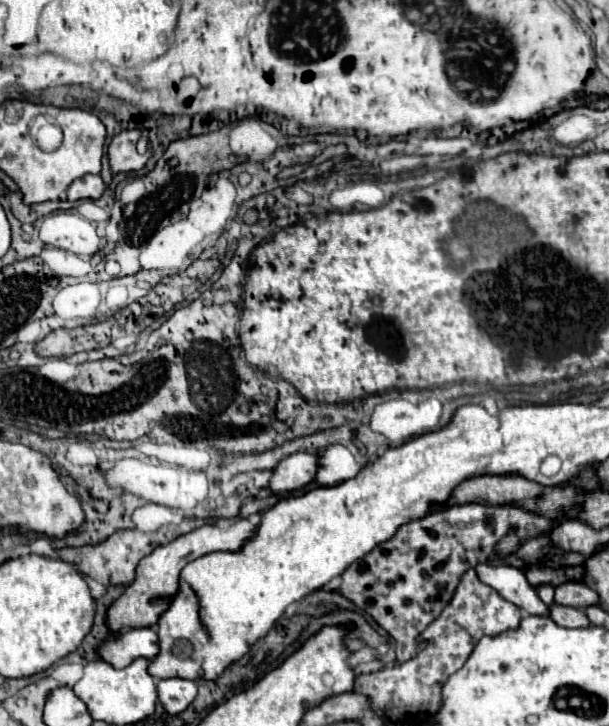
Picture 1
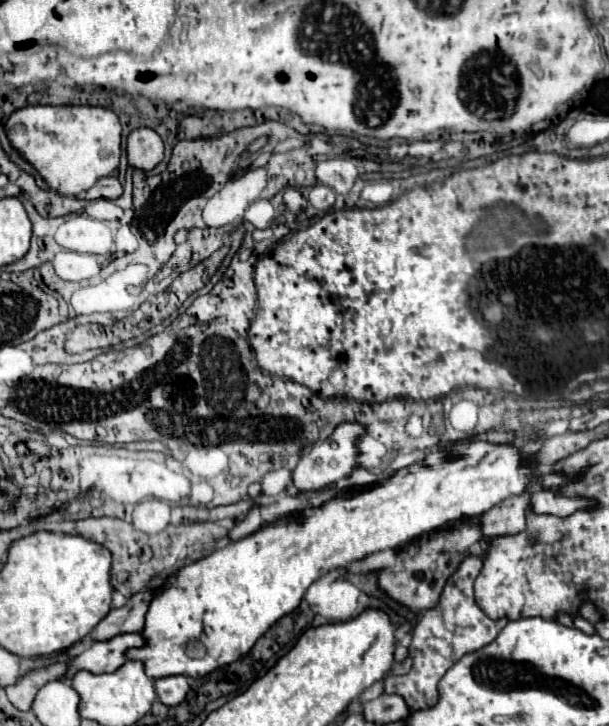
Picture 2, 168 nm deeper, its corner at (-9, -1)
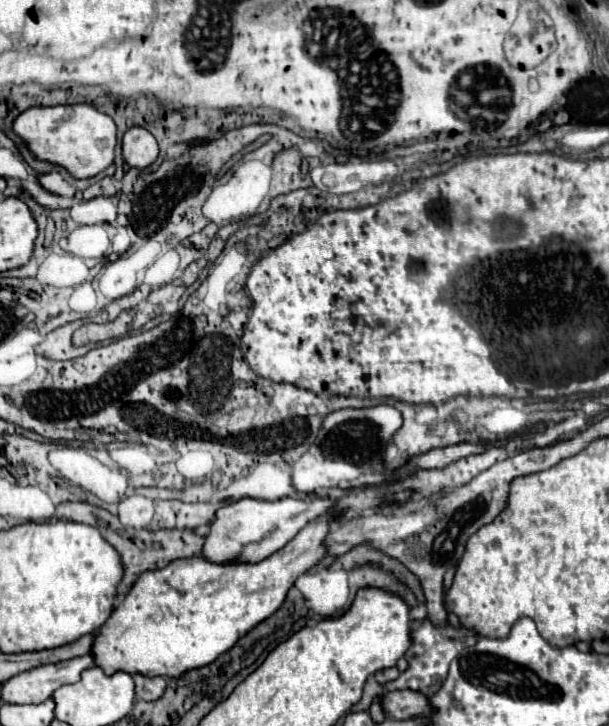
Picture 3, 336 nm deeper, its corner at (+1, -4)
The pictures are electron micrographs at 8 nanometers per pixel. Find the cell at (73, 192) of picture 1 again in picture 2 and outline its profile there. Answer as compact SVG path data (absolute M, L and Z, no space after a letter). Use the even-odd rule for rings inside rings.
M105 176L105 178L99 178L89 190L87 190L87 200L97 200L97 198L109 198L109 200L115 200L123 194L123 186L121 182L115 178L115 176Z

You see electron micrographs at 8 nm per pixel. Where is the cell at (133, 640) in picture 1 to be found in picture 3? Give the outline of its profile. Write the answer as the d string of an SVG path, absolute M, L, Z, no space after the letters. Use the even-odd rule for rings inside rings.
M87 653L85 657L75 657L69 661L59 661L53 665L39 665L37 669L29 669L29 673L19 673L17 677L11 677L9 681L5 681L5 685L1 685L1 697L7 703L41 703L45 699L49 699L53 695L55 689L59 689L61 685L67 683L77 683L81 679L81 673L89 667L93 667L95 657L91 653Z

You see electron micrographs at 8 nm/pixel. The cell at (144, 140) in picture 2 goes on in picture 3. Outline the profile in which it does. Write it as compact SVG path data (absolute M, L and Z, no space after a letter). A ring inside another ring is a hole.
M131 127L129 131L125 131L121 147L123 147L125 163L135 169L149 167L159 155L155 137L143 127Z

